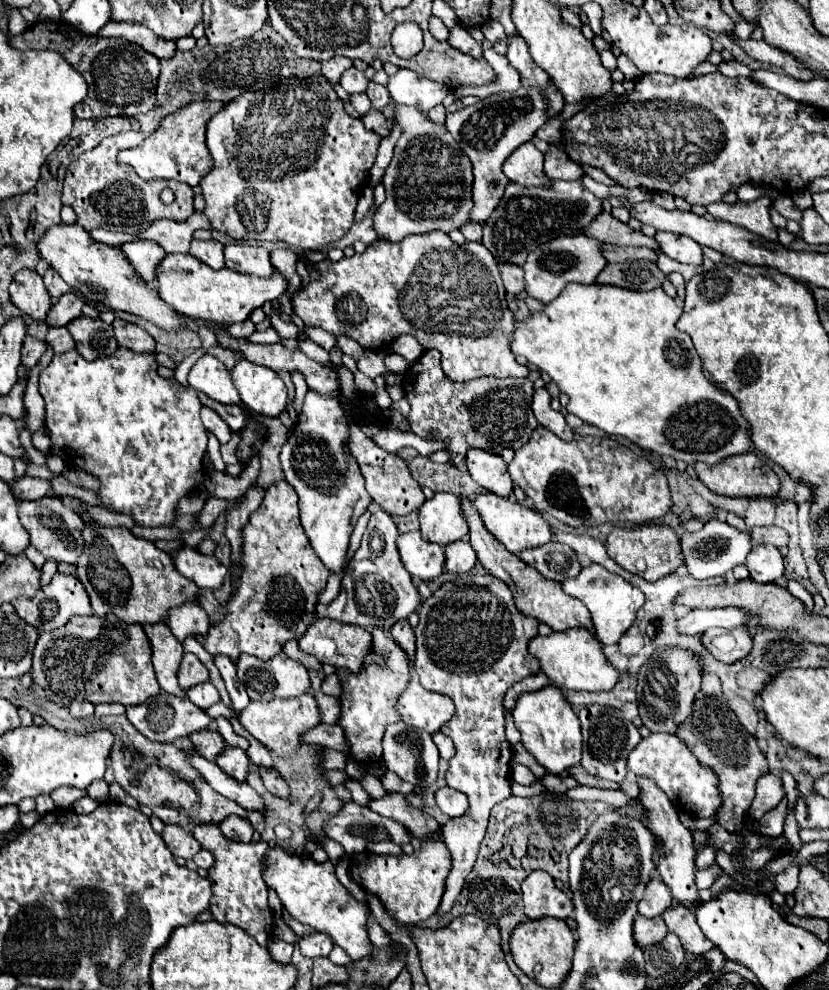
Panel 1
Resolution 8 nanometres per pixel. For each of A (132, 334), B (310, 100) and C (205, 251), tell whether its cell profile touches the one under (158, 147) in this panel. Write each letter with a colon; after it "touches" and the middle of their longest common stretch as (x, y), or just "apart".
A: apart
B: touches (206, 144)
C: apart

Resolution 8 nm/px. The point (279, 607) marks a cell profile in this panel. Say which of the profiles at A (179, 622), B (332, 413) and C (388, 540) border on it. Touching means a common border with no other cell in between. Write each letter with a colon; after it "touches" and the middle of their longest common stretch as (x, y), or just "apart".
A: touches (206, 634)
B: touches (304, 530)
C: touches (314, 612)

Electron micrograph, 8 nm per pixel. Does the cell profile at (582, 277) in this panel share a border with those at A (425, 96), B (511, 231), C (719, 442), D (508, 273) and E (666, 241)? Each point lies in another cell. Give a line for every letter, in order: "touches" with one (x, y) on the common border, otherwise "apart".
A: apart
B: touches (548, 242)
C: touches (566, 286)
D: touches (524, 278)
E: apart

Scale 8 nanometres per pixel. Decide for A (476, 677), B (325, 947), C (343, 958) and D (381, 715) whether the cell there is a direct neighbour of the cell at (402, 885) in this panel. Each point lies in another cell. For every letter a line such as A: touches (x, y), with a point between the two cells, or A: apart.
A: touches (448, 872)
B: apart
C: apart
D: apart

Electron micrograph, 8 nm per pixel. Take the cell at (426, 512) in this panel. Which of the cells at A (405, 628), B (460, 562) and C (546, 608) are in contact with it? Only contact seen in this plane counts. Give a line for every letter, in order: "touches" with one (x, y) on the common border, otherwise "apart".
A: apart
B: touches (452, 542)
C: touches (463, 517)

